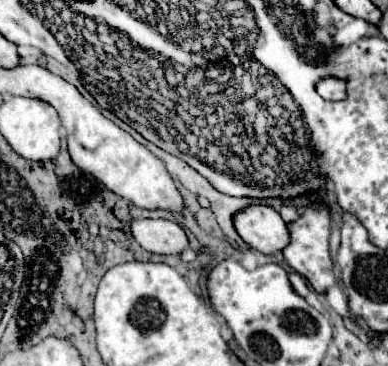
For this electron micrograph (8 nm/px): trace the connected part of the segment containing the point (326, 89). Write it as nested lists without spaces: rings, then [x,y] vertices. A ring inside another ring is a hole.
[[[322,78],[316,84],[316,92],[324,98],[324,100],[344,100],[346,98],[346,80],[344,78]]]

